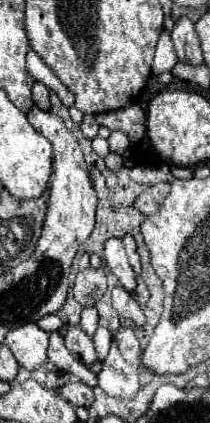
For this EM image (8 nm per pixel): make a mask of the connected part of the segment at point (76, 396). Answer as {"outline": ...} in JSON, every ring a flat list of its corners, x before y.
{"outline":[[77,381,77,383,67,383,65,387,61,387,61,397,67,399,71,405,75,407,91,407,93,401,95,401,95,395,93,395,93,389,87,387,85,383]]}

